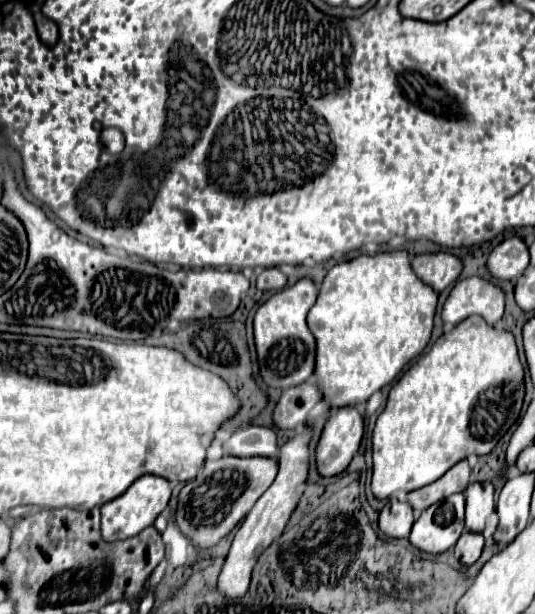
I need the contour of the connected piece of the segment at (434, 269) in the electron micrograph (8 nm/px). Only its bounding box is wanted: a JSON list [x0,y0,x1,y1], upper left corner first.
[412,252,462,292]

